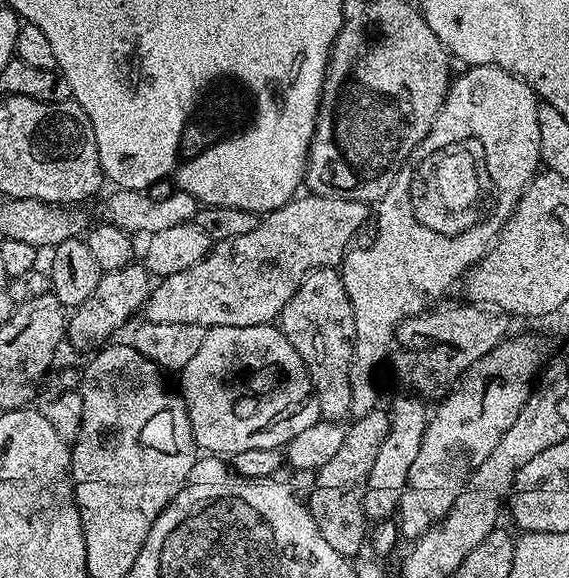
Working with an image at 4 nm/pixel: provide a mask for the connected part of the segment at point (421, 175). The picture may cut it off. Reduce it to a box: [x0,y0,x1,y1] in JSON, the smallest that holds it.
[339,66,542,418]

